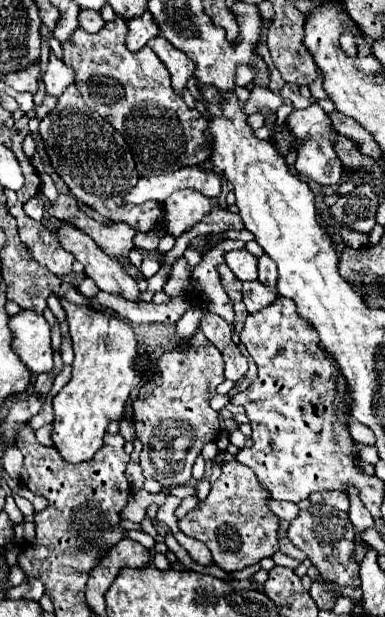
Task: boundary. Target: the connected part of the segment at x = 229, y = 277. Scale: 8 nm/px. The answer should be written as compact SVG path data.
M225 264L219 265L218 270L224 290L229 294L229 298L231 298L231 302L233 302L233 308L235 308L235 310L245 310L245 308L243 308L243 302L241 302L241 294L239 294L242 290L242 282Z

